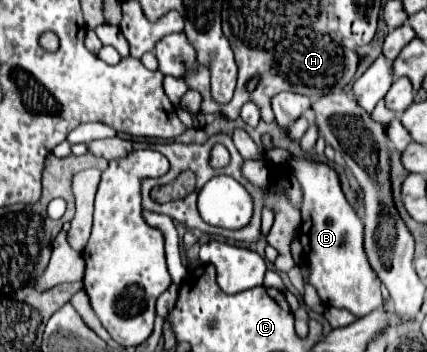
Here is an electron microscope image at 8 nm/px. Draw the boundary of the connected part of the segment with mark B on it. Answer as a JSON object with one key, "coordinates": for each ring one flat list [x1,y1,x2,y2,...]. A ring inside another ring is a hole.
{"coordinates":[[308,158,294,160,294,176,298,178,304,200,302,200,302,236,304,258,310,264,310,284,318,290,320,298,334,308,344,308,356,318,382,308,380,280,374,276,364,248,362,248,362,220,348,204,338,172,324,162,312,162],[320,194,320,196,318,196]]}

